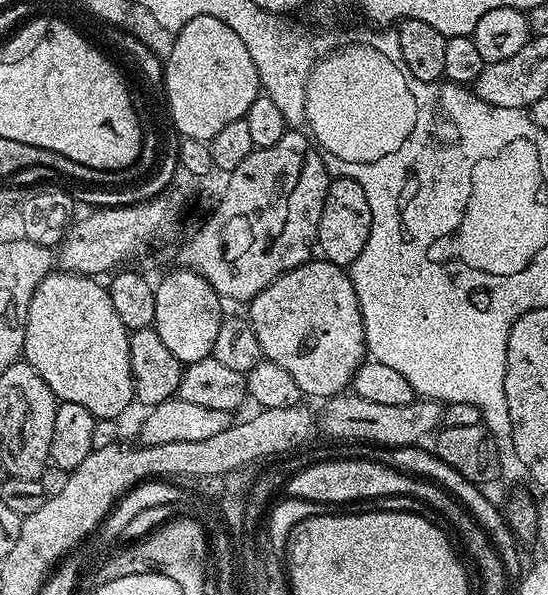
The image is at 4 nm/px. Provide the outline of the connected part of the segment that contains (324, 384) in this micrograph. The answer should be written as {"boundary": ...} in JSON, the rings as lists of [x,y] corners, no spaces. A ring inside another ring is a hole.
{"boundary":[[[312,259],[306,261],[301,267],[297,267],[293,271],[289,271],[285,275],[281,275],[273,283],[269,283],[269,287],[265,287],[265,291],[261,291],[257,296],[249,302],[249,320],[253,331],[257,335],[257,343],[261,343],[261,351],[266,360],[277,363],[277,367],[281,367],[285,371],[289,371],[289,375],[293,375],[293,383],[297,383],[297,387],[303,392],[304,398],[323,397],[322,399],[330,399],[340,396],[350,386],[352,378],[359,366],[363,364],[368,356],[367,340],[365,339],[365,323],[361,315],[361,307],[357,299],[357,291],[351,282],[350,272],[342,265],[335,265],[331,261],[322,259]]]}

